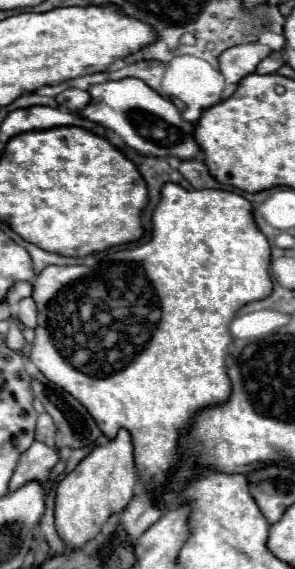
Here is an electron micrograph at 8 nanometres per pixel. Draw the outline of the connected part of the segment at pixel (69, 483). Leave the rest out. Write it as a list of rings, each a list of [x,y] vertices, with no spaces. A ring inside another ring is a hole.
[[[126,429],[102,447],[96,447],[84,457],[78,467],[68,473],[56,489],[56,531],[70,549],[82,549],[86,543],[96,539],[102,525],[114,515],[122,513],[134,497],[136,467],[132,455],[132,441]]]

